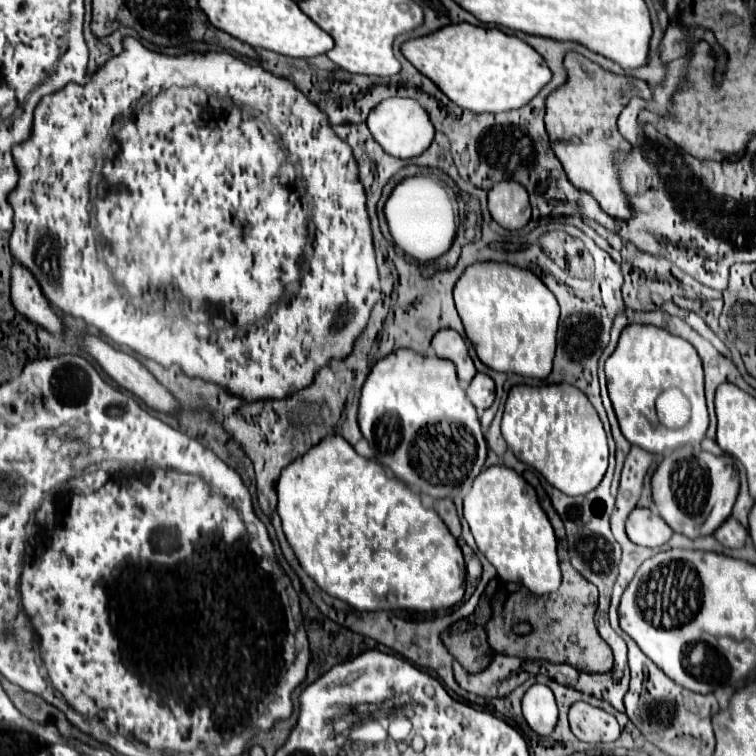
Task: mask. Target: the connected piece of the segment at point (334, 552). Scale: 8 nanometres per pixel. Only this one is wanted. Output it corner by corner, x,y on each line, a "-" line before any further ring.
329,436
313,446
305,456
291,462
277,482
277,514
289,546
301,568
317,586
333,598
347,602
357,610
395,610
407,608
433,612
453,608
465,594
465,562
457,540
433,508
421,504
421,496
403,482
387,478
379,462
359,456
353,446

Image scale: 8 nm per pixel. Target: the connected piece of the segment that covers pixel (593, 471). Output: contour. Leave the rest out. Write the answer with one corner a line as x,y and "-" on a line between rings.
571,384
513,386
509,390
501,434
517,460
533,466
567,496
595,490
607,470
607,438
603,424
587,396

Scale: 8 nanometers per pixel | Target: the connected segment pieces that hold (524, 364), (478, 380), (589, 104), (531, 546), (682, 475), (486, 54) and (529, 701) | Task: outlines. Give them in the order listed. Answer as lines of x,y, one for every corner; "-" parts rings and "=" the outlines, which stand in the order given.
477,262
461,274
453,298
467,338
485,366
495,372
513,372
529,378
549,376
555,356
559,304
535,274
503,262
=
477,374
471,380
469,388
467,388
467,398
471,400
471,404
479,412
487,410
495,400
495,384
493,384
493,380
487,374
=
575,52
565,56
565,68
569,74
567,84
547,98
545,126
551,138
551,148
575,188
589,192
609,216
629,220
633,216
633,206
627,194
623,194
615,154
631,152
631,144
619,138
615,122
633,96
651,100
651,88
641,80
605,72
595,62
=
505,466
483,470
463,500
463,516
469,522
477,548
495,566
503,582
523,584
535,596
547,596
559,590
561,568
553,526
539,504
535,488
515,470
=
683,446
665,456
651,480
653,502
659,516
679,534
701,538
713,534
733,510
739,492
739,474
731,456
713,456
699,446
=
467,22
449,24
429,36
405,42
401,52
421,74
431,78
451,102
475,114
497,114
527,106
527,102
551,82
551,70
543,62
543,56
517,36
509,36
499,28
473,26
=
533,684
523,696
523,716
529,728
541,736
553,732
557,724
557,704
549,686

